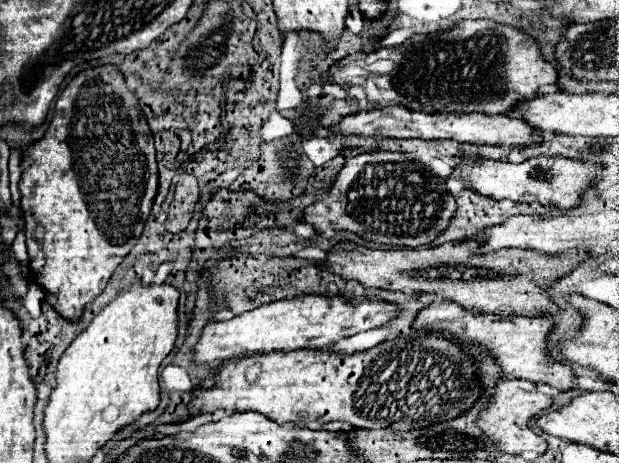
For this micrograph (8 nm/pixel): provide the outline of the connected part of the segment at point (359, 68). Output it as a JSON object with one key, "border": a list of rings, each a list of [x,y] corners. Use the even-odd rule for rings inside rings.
{"border":[[[462,20],[450,30],[438,34],[422,36],[422,42],[408,40],[406,44],[392,48],[378,48],[370,54],[356,52],[342,60],[336,60],[328,70],[328,82],[344,88],[362,86],[366,90],[366,100],[378,106],[400,104],[418,112],[482,112],[482,114],[502,114],[508,112],[518,100],[532,98],[538,86],[556,84],[556,70],[552,64],[544,62],[536,42],[514,26],[496,24],[492,20]],[[390,60],[388,72],[378,72],[376,62]]]}

